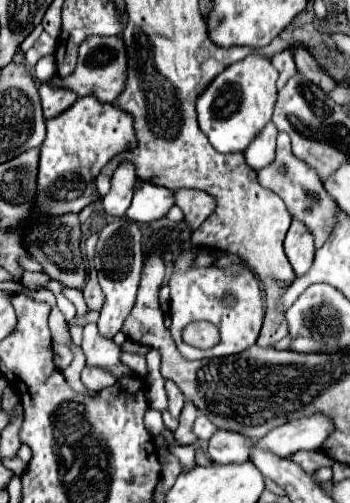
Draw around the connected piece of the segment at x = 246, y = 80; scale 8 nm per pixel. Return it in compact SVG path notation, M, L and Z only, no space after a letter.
M249 55L243 61L229 65L219 73L205 91L197 97L197 121L199 129L207 135L209 143L219 153L237 153L249 147L249 143L261 133L261 129L271 121L279 73L269 59L259 55Z

